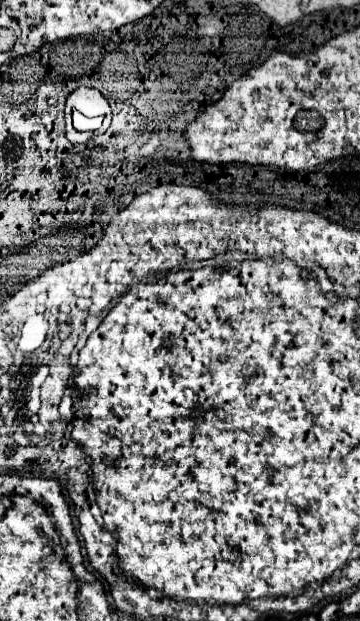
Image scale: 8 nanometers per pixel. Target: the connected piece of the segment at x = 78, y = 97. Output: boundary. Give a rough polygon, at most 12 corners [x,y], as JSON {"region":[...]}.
{"region":[[76,88],[68,108],[108,116],[108,100],[94,88]]}

